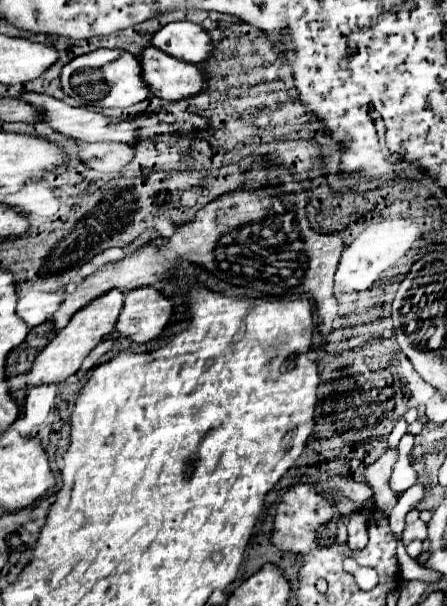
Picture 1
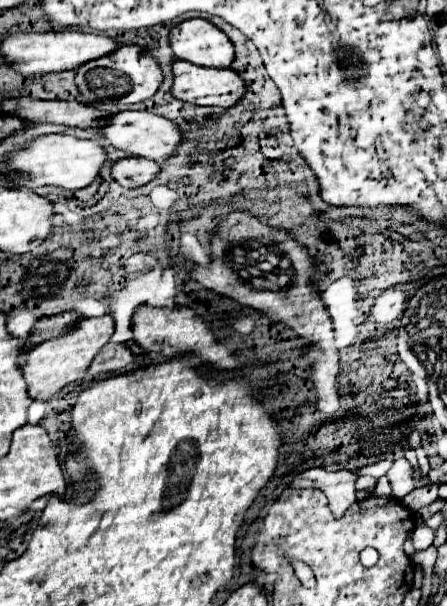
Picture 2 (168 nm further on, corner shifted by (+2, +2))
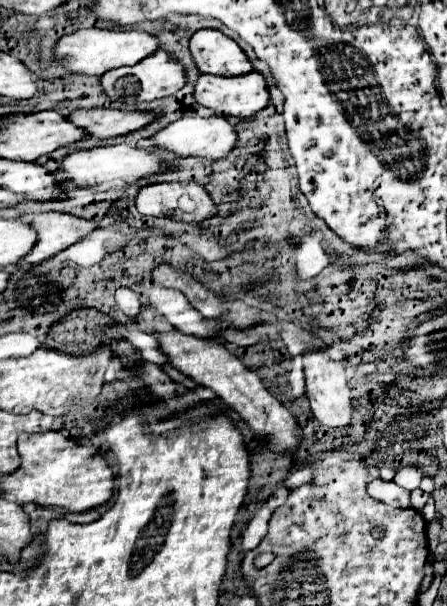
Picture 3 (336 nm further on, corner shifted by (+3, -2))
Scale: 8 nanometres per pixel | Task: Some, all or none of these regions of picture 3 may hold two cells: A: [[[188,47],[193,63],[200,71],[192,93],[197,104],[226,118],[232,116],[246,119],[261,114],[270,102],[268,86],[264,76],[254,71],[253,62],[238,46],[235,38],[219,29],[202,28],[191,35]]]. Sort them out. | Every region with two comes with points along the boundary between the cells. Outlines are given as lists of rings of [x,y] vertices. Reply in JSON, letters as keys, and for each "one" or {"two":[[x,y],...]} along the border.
{"A":{"two":[[253,71],[230,76],[200,73]]}}

